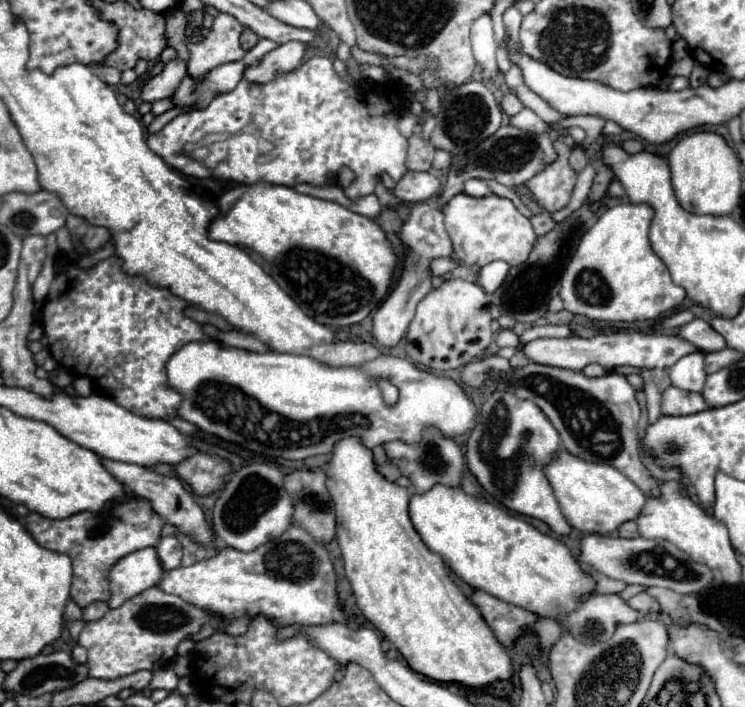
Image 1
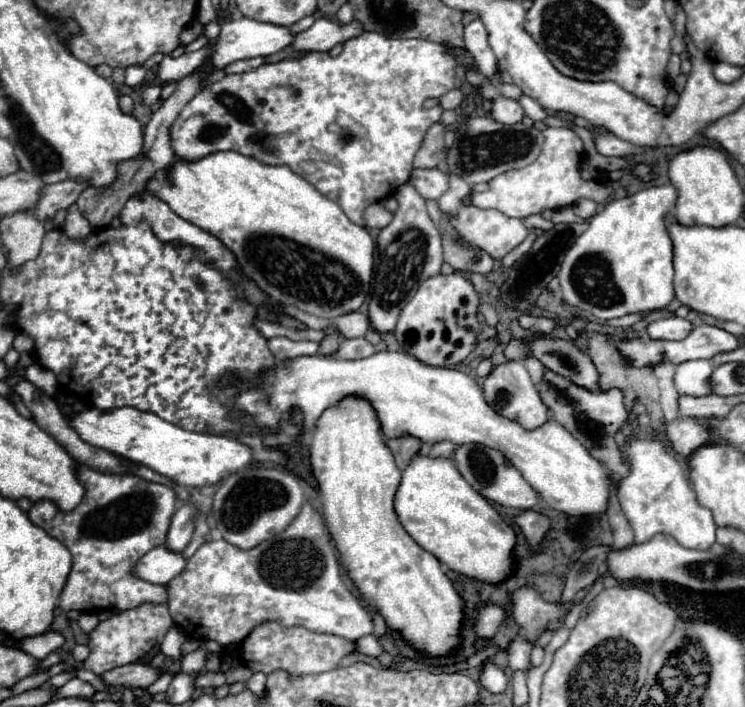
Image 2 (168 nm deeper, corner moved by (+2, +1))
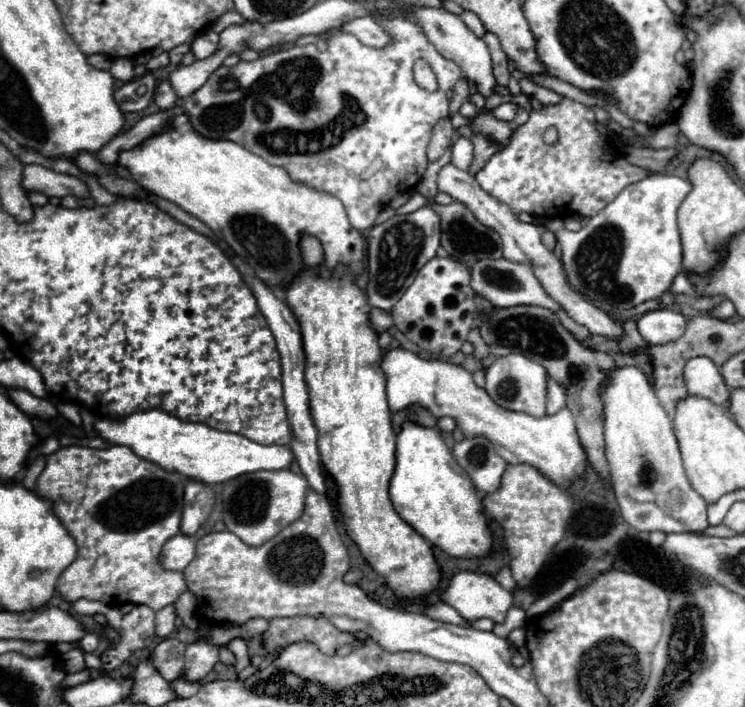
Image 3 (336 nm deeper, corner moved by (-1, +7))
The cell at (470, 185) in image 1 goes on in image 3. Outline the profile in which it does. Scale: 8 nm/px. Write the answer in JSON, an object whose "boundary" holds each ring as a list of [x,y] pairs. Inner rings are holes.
{"boundary":[[[562,97],[560,103],[540,111],[532,109],[530,119],[516,127],[508,147],[492,155],[476,173],[476,181],[484,191],[510,205],[514,213],[530,213],[534,217],[592,217],[604,209],[624,187],[638,183],[648,175],[646,169],[630,165],[624,153],[608,149],[608,141],[596,129],[594,111],[578,101]],[[548,127],[558,129],[558,141],[546,145],[542,135]]]}

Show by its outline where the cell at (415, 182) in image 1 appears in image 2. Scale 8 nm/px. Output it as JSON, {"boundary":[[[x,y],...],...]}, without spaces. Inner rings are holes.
{"boundary":[[[413,169],[409,183],[425,199],[439,199],[449,185],[449,175],[439,169]]]}

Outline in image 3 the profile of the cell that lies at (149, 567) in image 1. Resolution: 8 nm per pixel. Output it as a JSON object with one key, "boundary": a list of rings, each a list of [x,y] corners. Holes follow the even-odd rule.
{"boundary":[[[178,533],[170,541],[166,541],[160,561],[166,569],[184,571],[188,563],[194,559],[194,551],[196,551],[196,539],[190,535]]]}

